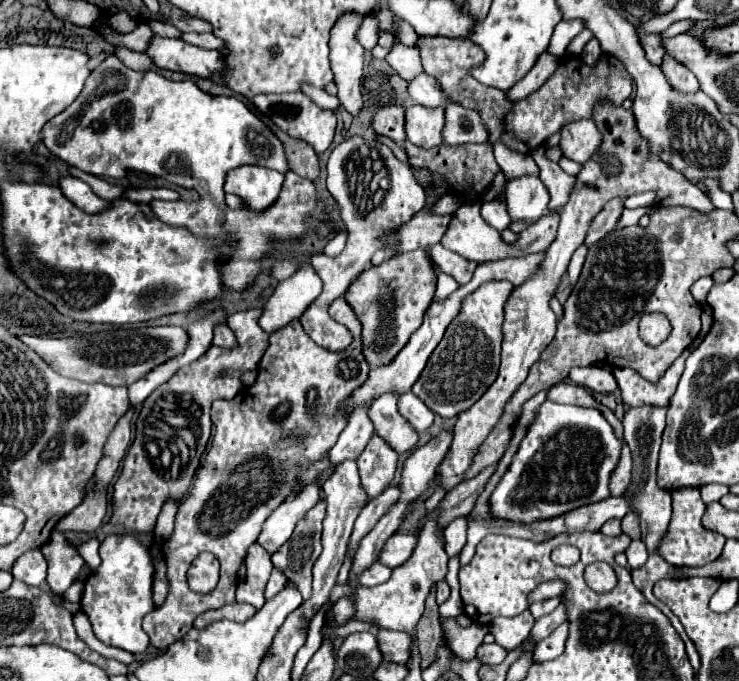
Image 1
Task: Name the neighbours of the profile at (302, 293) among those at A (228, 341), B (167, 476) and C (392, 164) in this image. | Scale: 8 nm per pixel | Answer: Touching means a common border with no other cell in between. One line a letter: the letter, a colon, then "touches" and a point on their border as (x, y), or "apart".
A: apart
B: touches (260, 324)
C: touches (321, 289)

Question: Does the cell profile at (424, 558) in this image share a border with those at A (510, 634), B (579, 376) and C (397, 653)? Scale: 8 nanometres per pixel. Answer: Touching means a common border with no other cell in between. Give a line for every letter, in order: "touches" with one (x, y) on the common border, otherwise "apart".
A: apart
B: apart
C: touches (398, 630)

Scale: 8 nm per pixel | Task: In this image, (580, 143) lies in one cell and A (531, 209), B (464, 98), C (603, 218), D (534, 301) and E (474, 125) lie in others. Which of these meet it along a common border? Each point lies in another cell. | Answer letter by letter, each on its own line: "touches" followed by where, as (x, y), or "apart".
A: apart
B: touches (575, 121)
C: apart
D: touches (601, 140)
E: apart

